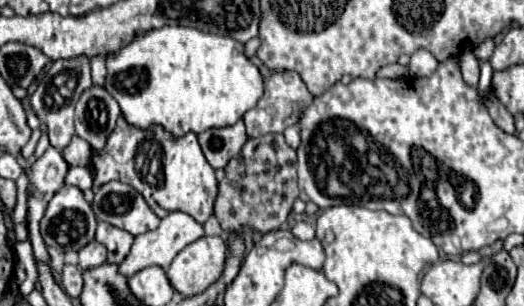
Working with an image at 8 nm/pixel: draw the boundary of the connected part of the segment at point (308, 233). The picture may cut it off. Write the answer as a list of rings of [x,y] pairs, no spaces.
[[[297,223],[297,225],[291,229],[291,233],[293,233],[297,239],[301,239],[301,241],[311,241],[311,239],[315,239],[315,227],[311,227],[309,223]]]

